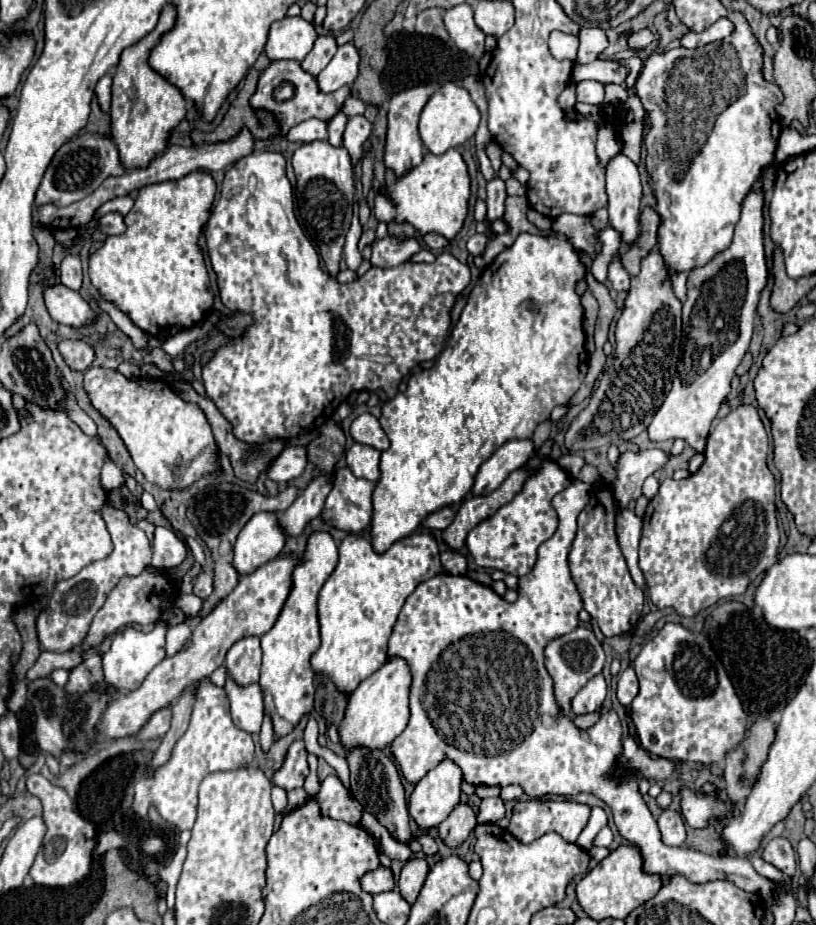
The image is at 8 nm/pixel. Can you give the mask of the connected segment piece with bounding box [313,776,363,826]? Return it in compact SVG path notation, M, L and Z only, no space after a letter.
M327 776L321 782L321 788L313 798L319 802L323 816L359 826L363 806L357 800L349 798L349 792L345 790L345 786L341 784L341 780L337 776Z

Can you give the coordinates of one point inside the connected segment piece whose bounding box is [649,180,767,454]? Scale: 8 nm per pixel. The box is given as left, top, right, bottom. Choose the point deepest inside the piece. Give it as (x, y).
(715, 338)

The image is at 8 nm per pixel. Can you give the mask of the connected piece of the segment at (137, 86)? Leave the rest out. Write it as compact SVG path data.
M169 4L159 18L155 30L139 40L137 44L123 50L121 60L117 64L113 76L113 100L111 100L111 136L119 148L119 158L127 172L145 168L149 162L167 148L171 130L179 126L179 122L187 114L185 98L171 82L167 82L161 74L157 74L149 64L147 56L151 48L159 42L161 34L171 30L175 22L175 8Z

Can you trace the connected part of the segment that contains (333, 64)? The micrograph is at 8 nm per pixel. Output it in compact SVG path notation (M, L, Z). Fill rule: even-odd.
M353 42L339 46L333 60L317 76L319 90L321 92L335 92L341 86L353 84L357 78L357 66L359 66L359 54L357 54Z

